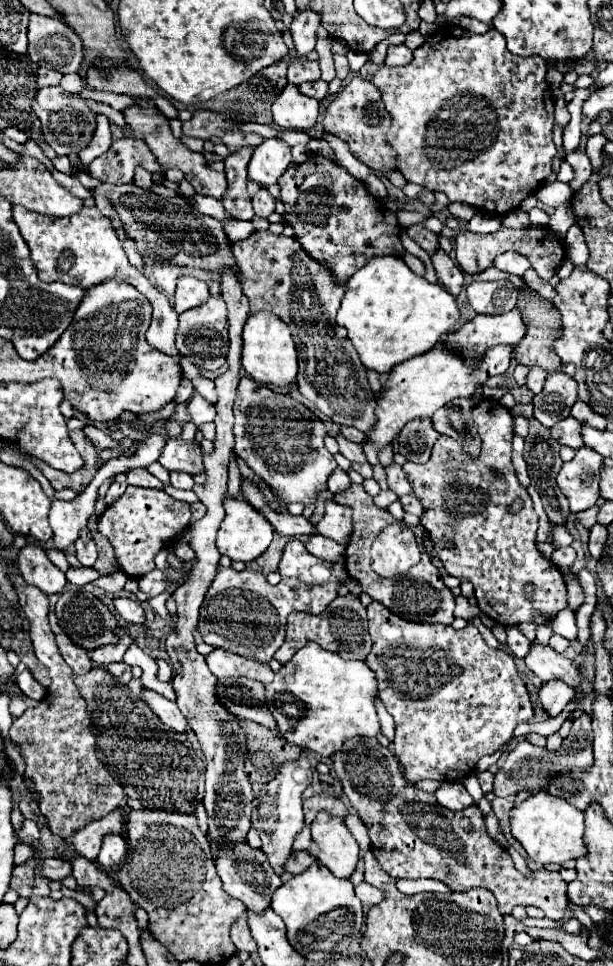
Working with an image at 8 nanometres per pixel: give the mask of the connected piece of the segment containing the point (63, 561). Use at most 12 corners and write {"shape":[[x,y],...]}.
{"shape":[[55,547],[47,549],[49,559],[63,571],[69,571],[69,563],[63,551]]}

